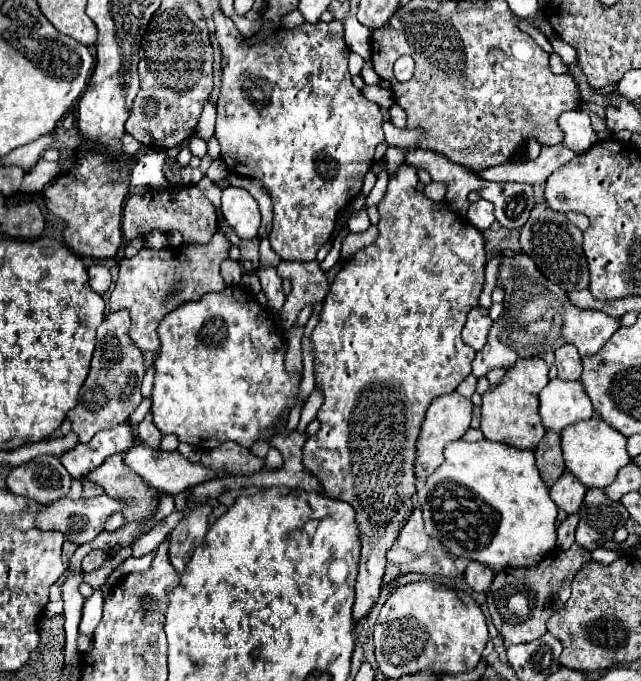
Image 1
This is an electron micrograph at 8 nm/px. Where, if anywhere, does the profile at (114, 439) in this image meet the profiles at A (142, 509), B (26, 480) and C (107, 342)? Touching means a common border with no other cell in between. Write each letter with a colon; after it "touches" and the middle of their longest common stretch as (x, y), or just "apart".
A: touches (102, 463)
B: touches (65, 468)
C: touches (103, 430)

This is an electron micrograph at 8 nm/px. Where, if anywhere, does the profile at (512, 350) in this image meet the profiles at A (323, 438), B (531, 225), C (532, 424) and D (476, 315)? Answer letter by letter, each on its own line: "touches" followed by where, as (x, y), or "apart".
A: touches (471, 361)
B: touches (542, 273)
C: touches (523, 359)
D: touches (486, 337)

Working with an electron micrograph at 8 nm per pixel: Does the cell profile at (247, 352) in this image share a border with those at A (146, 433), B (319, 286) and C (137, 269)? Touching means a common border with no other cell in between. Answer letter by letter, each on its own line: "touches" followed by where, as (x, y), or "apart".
A: touches (154, 423)
B: touches (277, 322)
C: touches (169, 313)

